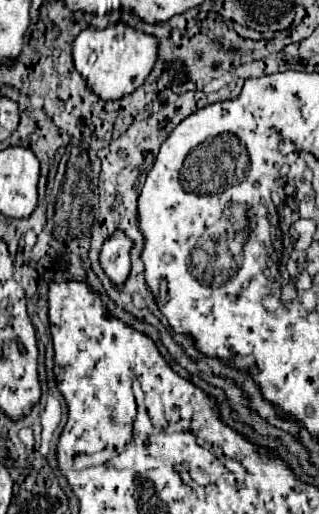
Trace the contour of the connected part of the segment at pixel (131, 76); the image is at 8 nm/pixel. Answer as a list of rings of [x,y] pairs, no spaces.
[[[115,24],[105,30],[83,30],[73,42],[73,62],[87,86],[99,100],[121,100],[139,88],[151,72],[157,56],[157,40],[129,26]]]

